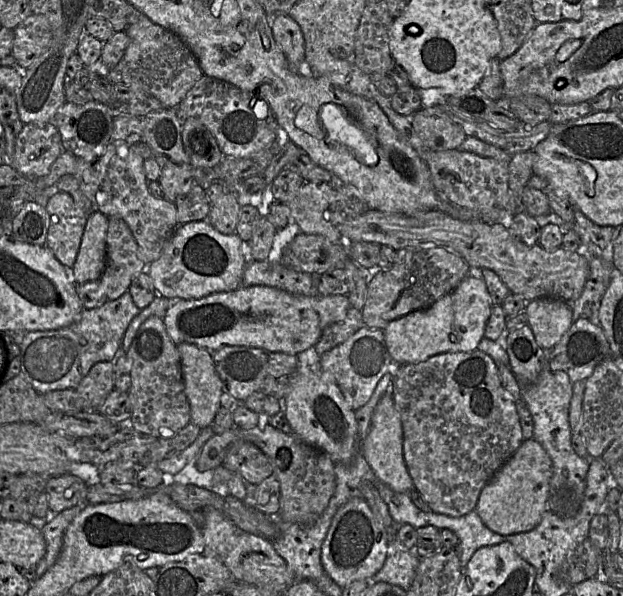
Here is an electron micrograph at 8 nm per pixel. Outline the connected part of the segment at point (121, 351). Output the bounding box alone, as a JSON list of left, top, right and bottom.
[111,295,181,367]

